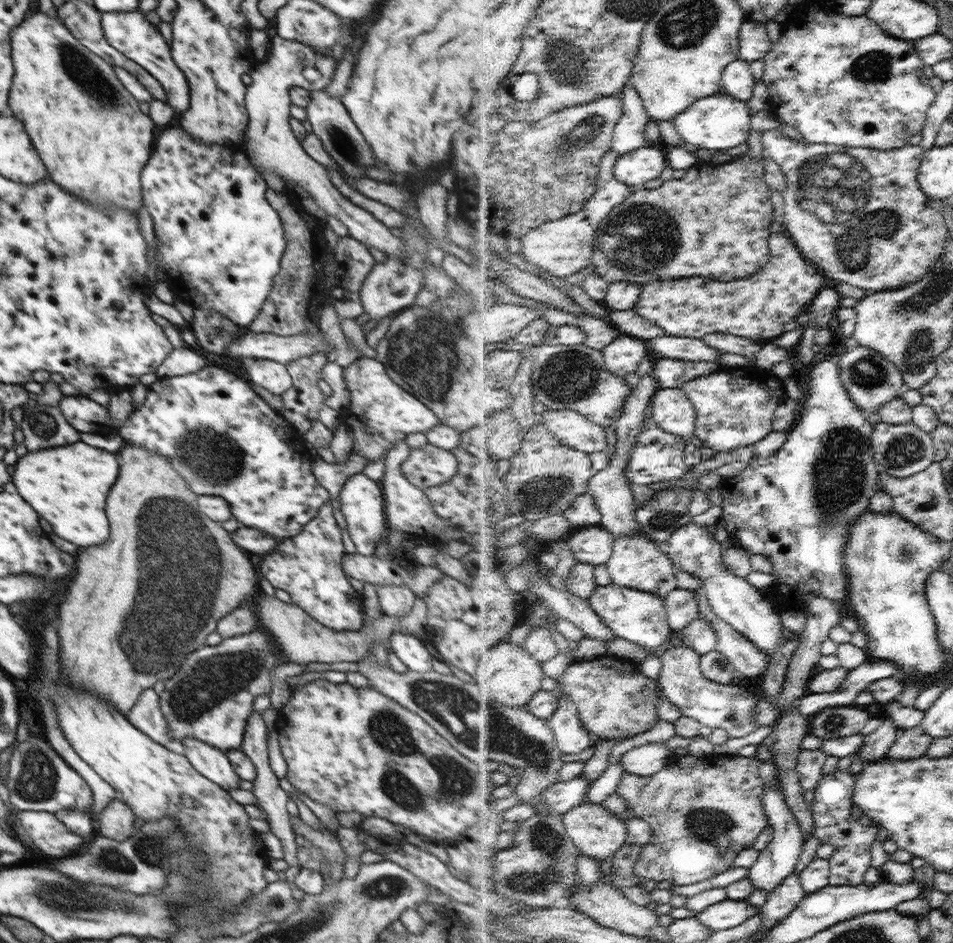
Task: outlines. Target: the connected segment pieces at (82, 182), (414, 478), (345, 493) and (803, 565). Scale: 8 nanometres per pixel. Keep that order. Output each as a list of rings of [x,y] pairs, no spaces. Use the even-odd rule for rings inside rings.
[[[34,12],[30,14],[28,18],[24,19],[21,24],[15,26],[10,34],[11,41],[11,54],[12,62],[14,66],[14,78],[12,78],[12,92],[10,92],[9,106],[12,110],[10,114],[16,116],[24,126],[25,131],[28,132],[34,148],[38,150],[40,159],[44,161],[46,165],[46,177],[44,180],[50,180],[57,185],[60,185],[62,189],[76,195],[84,201],[90,201],[94,205],[100,205],[100,207],[126,207],[126,209],[137,213],[143,204],[142,198],[142,186],[141,186],[141,174],[142,169],[146,166],[148,159],[150,159],[151,151],[153,150],[154,138],[154,121],[146,114],[142,114],[138,101],[134,96],[124,88],[122,82],[118,80],[113,66],[109,64],[109,61],[100,58],[98,55],[86,49],[74,36],[68,31],[68,28],[64,26],[63,22],[56,17],[55,14],[45,14],[45,12]]]
[[[430,443],[412,447],[408,459],[402,463],[402,474],[418,488],[448,484],[457,473],[459,461],[454,453]]]
[[[356,473],[346,479],[339,497],[342,514],[348,523],[348,533],[356,545],[356,554],[366,557],[375,555],[377,543],[387,531],[385,503],[379,482],[374,482],[366,474]]]
[[[839,353],[833,354],[828,359],[815,364],[809,371],[809,377],[806,378],[807,390],[805,393],[806,403],[798,424],[790,430],[788,434],[788,440],[783,447],[778,450],[775,456],[770,457],[768,461],[762,461],[756,457],[752,460],[752,464],[744,472],[738,476],[725,477],[723,484],[720,487],[720,492],[723,494],[723,516],[722,520],[726,522],[728,528],[732,534],[738,537],[741,547],[751,555],[762,554],[768,556],[775,565],[775,584],[773,587],[775,599],[777,605],[779,605],[778,611],[781,612],[785,609],[799,610],[806,612],[808,609],[808,593],[818,593],[822,597],[828,597],[835,601],[842,601],[846,597],[850,596],[849,588],[849,570],[845,566],[845,547],[849,540],[849,534],[851,534],[851,526],[854,522],[857,522],[866,512],[870,512],[871,502],[873,497],[877,495],[881,486],[881,469],[879,462],[875,455],[873,436],[875,432],[875,425],[868,420],[868,417],[864,416],[864,409],[854,401],[848,387],[842,380],[842,355]]]

